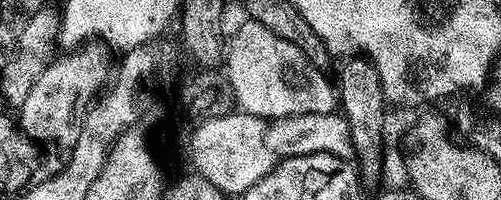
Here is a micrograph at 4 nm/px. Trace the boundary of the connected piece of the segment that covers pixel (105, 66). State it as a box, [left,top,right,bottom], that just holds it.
[18,41,114,145]

